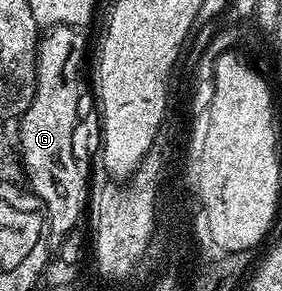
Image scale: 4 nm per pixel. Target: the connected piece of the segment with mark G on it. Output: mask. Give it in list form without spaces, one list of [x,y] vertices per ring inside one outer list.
[[[53,27],[39,36],[36,49],[36,92],[18,120],[20,126],[20,159],[24,162],[27,186],[33,195],[39,197],[46,216],[46,230],[49,248],[59,248],[60,242],[81,222],[86,211],[88,179],[76,160],[76,147],[72,138],[76,135],[76,118],[80,115],[80,94],[84,87],[80,84],[80,66],[84,63],[83,30],[74,27]]]

